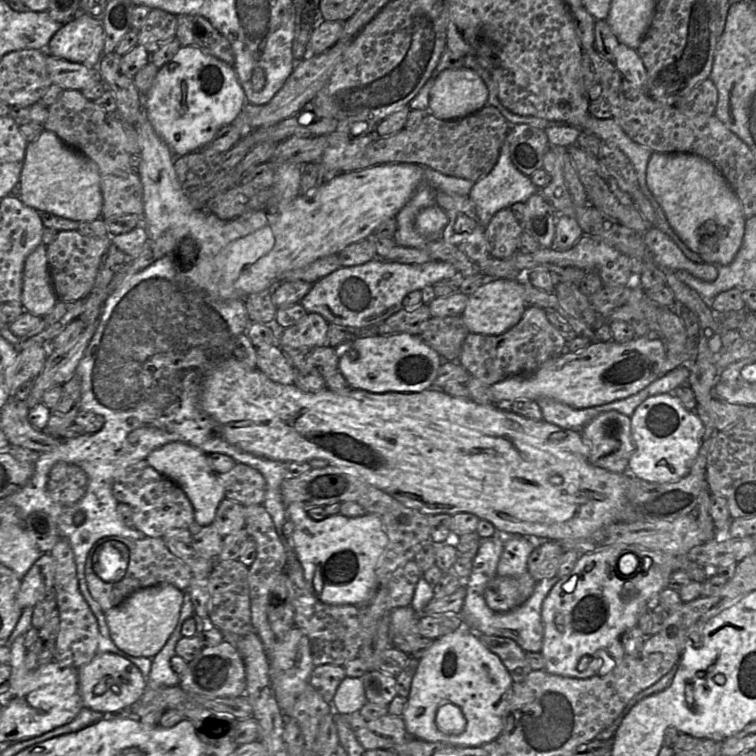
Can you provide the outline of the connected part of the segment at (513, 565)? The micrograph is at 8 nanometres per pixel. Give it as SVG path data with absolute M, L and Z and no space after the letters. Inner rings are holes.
M506 536L504 537L503 541L503 550L499 559L498 567L497 567L497 575L499 576L511 576L519 582L519 596L518 596L518 606L520 606L523 602L525 602L529 596L532 594L536 581L533 579L533 577L530 575L528 571L528 558L531 552L544 540L550 540L550 539L543 539L538 538L536 536Z

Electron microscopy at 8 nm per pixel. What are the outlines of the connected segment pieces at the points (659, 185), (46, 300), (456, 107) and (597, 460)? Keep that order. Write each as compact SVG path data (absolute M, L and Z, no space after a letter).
M653 152L651 157L649 158L649 162L647 164L646 170L646 183L647 186L652 193L652 195L656 198L658 203L660 204L661 208L663 209L665 216L668 219L672 229L675 233L679 236L682 242L694 253L698 254L703 263L713 264L713 265L729 265L733 259L735 258L738 250L741 247L743 236L744 236L744 229L745 229L745 218L742 212L741 203L730 187L726 179L723 175L719 172L719 170L708 160L692 153L659 153Z
M40 244L24 262L21 304L25 311L44 317L57 302L49 272L46 246Z
M469 68L442 71L430 89L429 113L441 120L456 120L487 105L488 87L482 77Z
M615 410L603 412L583 428L581 437L588 448L588 459L592 465L613 473L629 472L628 462L635 448L629 416Z

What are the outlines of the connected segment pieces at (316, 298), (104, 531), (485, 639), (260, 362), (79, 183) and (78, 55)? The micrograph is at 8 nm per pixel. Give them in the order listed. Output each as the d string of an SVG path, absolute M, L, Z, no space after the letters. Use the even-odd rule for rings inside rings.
M373 260L357 266L341 267L313 283L311 290L300 301L308 313L318 313L328 323L349 326L363 332L374 328L394 313L403 309L404 297L425 286L450 278L456 268L444 261L430 261L424 264L402 264Z
M166 255L166 256L162 257L161 259L155 261L154 263L149 265L147 268L145 268L141 272L138 272L138 273L132 275L131 277L126 278L113 292L111 292L108 295L108 297L104 301L103 306L102 306L102 310L101 310L101 313L100 313L100 316L99 316L99 319L97 322L95 333L94 333L93 337L91 338L91 340L90 340L90 342L89 342L89 344L85 350L85 353L84 353L84 355L83 355L83 357L82 357L82 359L81 359L81 361L77 367L77 371L76 371L76 374L80 377L81 383L82 383L82 395L81 395L81 407L80 407L80 409L84 410L84 411L91 411L91 412L94 412L96 414L102 415L105 419L103 427L98 432L96 432L92 435L78 436L78 437L69 438L67 440L64 440L64 441L62 441L60 446L58 448L56 448L55 450L53 450L51 452L40 454L40 456L38 457L38 459L34 463L35 471L34 471L33 476L31 477L31 479L28 481L28 483L23 488L21 488L19 491L17 491L16 493L5 497L7 502L9 502L10 504L17 507L19 513L21 514L22 526L23 526L23 517L26 517L27 515L34 513L34 512L44 512L44 513L48 514L54 520L54 522L56 523L58 530L60 532L60 536L66 538L70 542L71 548L72 548L73 553L74 553L77 578L78 578L78 582L79 582L79 589L80 589L84 599L86 600L87 604L89 605L90 609L92 610L93 614L95 615L97 622L98 622L100 636L99 636L99 643L98 643L98 647L97 647L97 654L99 654L99 653L113 653L113 654L119 655L119 656L129 660L134 665L136 665L145 678L148 678L148 676L150 674L150 670L151 670L151 666L152 666L152 659L146 658L146 657L131 656L130 654L127 654L124 651L120 650L115 645L115 643L111 639L111 636L109 633L109 629L108 629L107 622L105 619L105 612L101 609L99 603L92 597L92 595L88 589L87 581L86 581L86 577L85 577L85 564L86 564L87 556L88 556L91 548L99 540L106 538L106 537L109 537L109 536L120 536L120 537L124 537L124 538L135 539L135 540L144 539L146 537L146 535L144 533L142 533L141 531L139 531L133 527L126 526L121 521L121 519L118 515L117 507L118 507L119 502L117 501L117 499L115 498L115 496L113 494L113 486L114 486L115 480L120 475L120 473L122 473L122 471L125 468L127 468L128 466L130 466L136 462L139 462L141 460L145 460L147 458L147 456L152 451L154 451L155 449L157 449L157 448L159 448L159 447L161 447L167 443L183 442L183 443L189 444L191 446L194 446L194 447L202 450L207 455L213 454L213 453L224 454L224 455L227 455L227 456L233 458L236 461L236 463L245 464L245 465L250 466L250 467L254 468L255 470L259 471L263 475L263 477L265 478L265 481L266 481L266 495L265 495L265 500L264 500L263 505L266 508L266 510L268 511L268 513L270 514L270 516L273 520L273 523L275 525L276 531L277 531L278 535L280 536L280 538L282 535L282 528L283 528L284 524L286 523L286 521L289 520L287 515L286 515L286 506L283 503L282 494L281 494L281 484L286 478L288 478L288 471L289 471L288 465L289 465L289 463L271 460L271 459L268 459L268 458L265 458L262 456L247 453L247 452L244 452L244 451L240 450L239 448L233 446L228 441L226 441L224 439L224 437L221 435L220 425L214 419L212 419L207 413L205 413L201 407L202 385L203 385L203 382L204 382L207 374L213 368L215 368L216 366L218 366L219 364L221 364L225 360L233 357L233 351L234 351L237 337L242 333L247 333L248 323L249 323L249 318L247 315L245 300L243 300L243 299L220 300L220 299L212 297L206 291L195 286L187 277L185 277L185 275L182 272L179 272L176 269L174 262L169 258L169 255ZM58 462L67 462L67 463L71 463L71 464L75 464L75 465L79 466L80 468L83 469L83 471L85 472L87 479L88 479L88 486L87 486L87 491L86 491L85 495L82 497L81 500L79 500L77 503L75 503L72 506L65 506L65 505L62 505L60 503L53 501L47 493L46 485L47 485L47 481L48 481L49 472L52 469L52 467ZM78 511L83 511L86 515L86 520L82 525L75 525L73 522L73 517Z
M479 632L475 634L488 650L499 656L513 683L523 680L528 673L533 671L526 660L525 651L512 639Z
M277 344L257 349L257 369L273 382L294 385L293 368L290 359Z
M47 129L26 147L18 197L25 205L39 212L48 212L77 222L99 219L103 204L100 177L95 163L67 146Z
M82 16L63 24L50 40L46 51L54 57L97 68L104 44L102 22Z

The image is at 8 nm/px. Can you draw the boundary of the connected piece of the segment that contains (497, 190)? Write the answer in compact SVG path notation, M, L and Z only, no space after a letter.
M506 135L495 166L489 174L474 182L469 197L475 205L481 224L486 228L495 213L516 203L525 203L531 195L538 191L539 189L533 184L531 178L519 171L513 164L509 155L509 144Z

